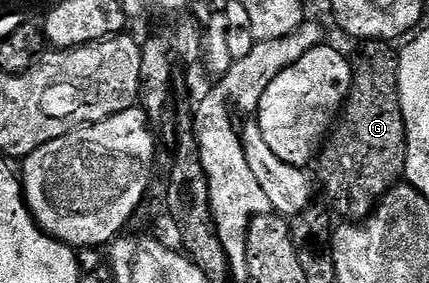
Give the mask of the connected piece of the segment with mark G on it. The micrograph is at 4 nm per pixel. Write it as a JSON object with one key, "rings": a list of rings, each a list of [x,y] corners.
{"rings":[[[367,46],[356,59],[352,86],[329,139],[317,156],[319,180],[347,222],[362,222],[405,176],[407,127],[399,101],[399,65],[394,47]]]}

